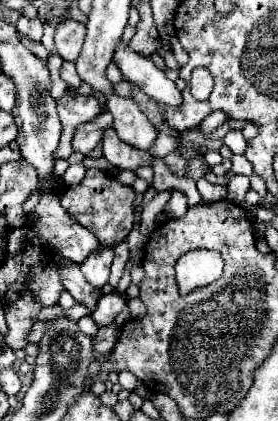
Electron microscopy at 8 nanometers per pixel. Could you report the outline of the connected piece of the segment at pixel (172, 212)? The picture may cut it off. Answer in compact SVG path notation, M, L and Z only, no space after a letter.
M171 190L171 198L165 206L165 214L169 218L177 218L177 216L183 216L187 210L187 198L181 190Z

